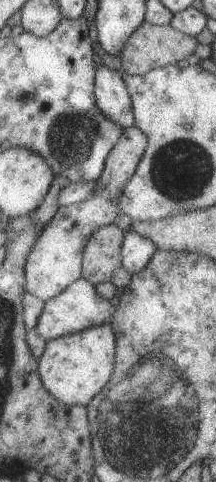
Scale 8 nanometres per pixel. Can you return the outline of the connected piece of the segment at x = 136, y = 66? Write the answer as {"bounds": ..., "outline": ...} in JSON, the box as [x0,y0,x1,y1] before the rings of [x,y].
{"bounds":[121,21,198,75],"outline":[[[144,21],[125,44],[121,55],[122,68],[129,75],[145,75],[158,67],[175,65],[180,60],[186,60],[195,53],[198,44],[195,36],[182,34],[171,25],[158,26]]]}

